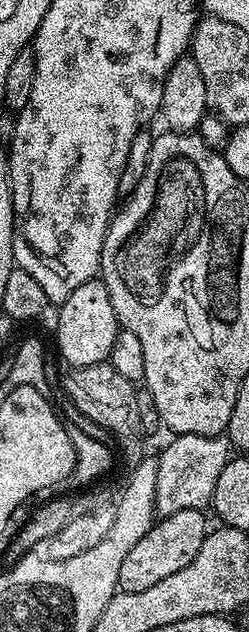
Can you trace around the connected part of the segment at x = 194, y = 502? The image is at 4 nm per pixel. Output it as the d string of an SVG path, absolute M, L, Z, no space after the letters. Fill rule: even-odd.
M176 435L157 458L154 511L162 517L180 510L206 509L212 503L219 473L230 458L230 443L222 435Z

